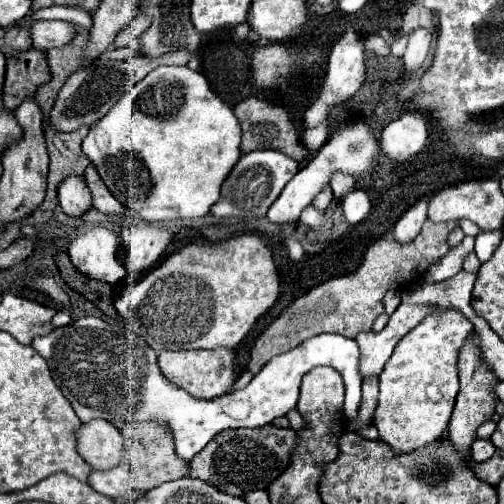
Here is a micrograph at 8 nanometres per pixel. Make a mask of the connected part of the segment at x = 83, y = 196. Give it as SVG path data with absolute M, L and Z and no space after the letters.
M76 176L64 178L58 188L58 198L64 214L72 218L80 218L84 212L92 208L92 196L84 178L76 178Z

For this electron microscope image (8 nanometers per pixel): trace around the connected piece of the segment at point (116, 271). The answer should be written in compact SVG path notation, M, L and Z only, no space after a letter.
M92 228L70 242L68 256L78 272L88 278L116 284L126 276L116 258L120 236L108 228Z

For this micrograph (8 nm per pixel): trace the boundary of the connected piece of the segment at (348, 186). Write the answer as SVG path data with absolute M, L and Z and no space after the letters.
M336 172L336 174L332 176L330 188L332 188L332 192L334 192L334 198L342 200L344 196L348 196L348 194L354 190L354 180L352 180L348 174Z

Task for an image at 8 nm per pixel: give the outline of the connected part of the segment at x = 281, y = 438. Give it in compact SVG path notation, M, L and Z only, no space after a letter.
M272 424L262 428L220 432L220 436L210 440L208 448L190 460L190 476L208 482L230 496L244 496L252 490L266 490L292 462L296 442L298 434L292 428L276 428Z

